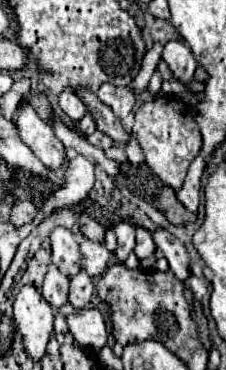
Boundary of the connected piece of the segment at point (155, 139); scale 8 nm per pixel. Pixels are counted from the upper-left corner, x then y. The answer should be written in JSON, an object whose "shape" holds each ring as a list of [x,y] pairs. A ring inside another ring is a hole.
{"shape":[[[160,96],[150,102],[144,102],[136,110],[136,122],[132,128],[132,136],[140,142],[146,164],[152,168],[152,172],[164,184],[168,184],[170,188],[178,192],[184,184],[190,162],[202,150],[202,134],[196,124],[192,108],[182,104],[178,98],[170,98],[170,96]]]}

